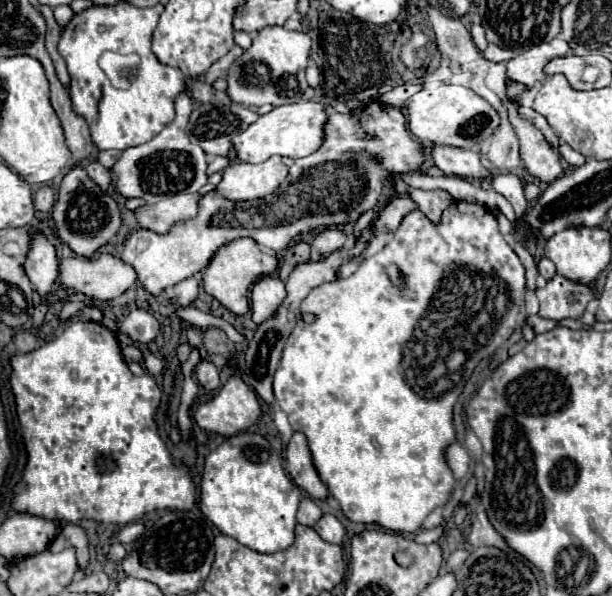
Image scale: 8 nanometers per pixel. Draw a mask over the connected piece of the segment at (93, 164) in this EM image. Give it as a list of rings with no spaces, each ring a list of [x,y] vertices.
[[[97,159],[85,163],[85,169],[87,169],[89,177],[91,177],[97,185],[101,185],[101,187],[107,191],[109,183],[111,183],[111,173],[109,173],[109,169],[105,169]]]

